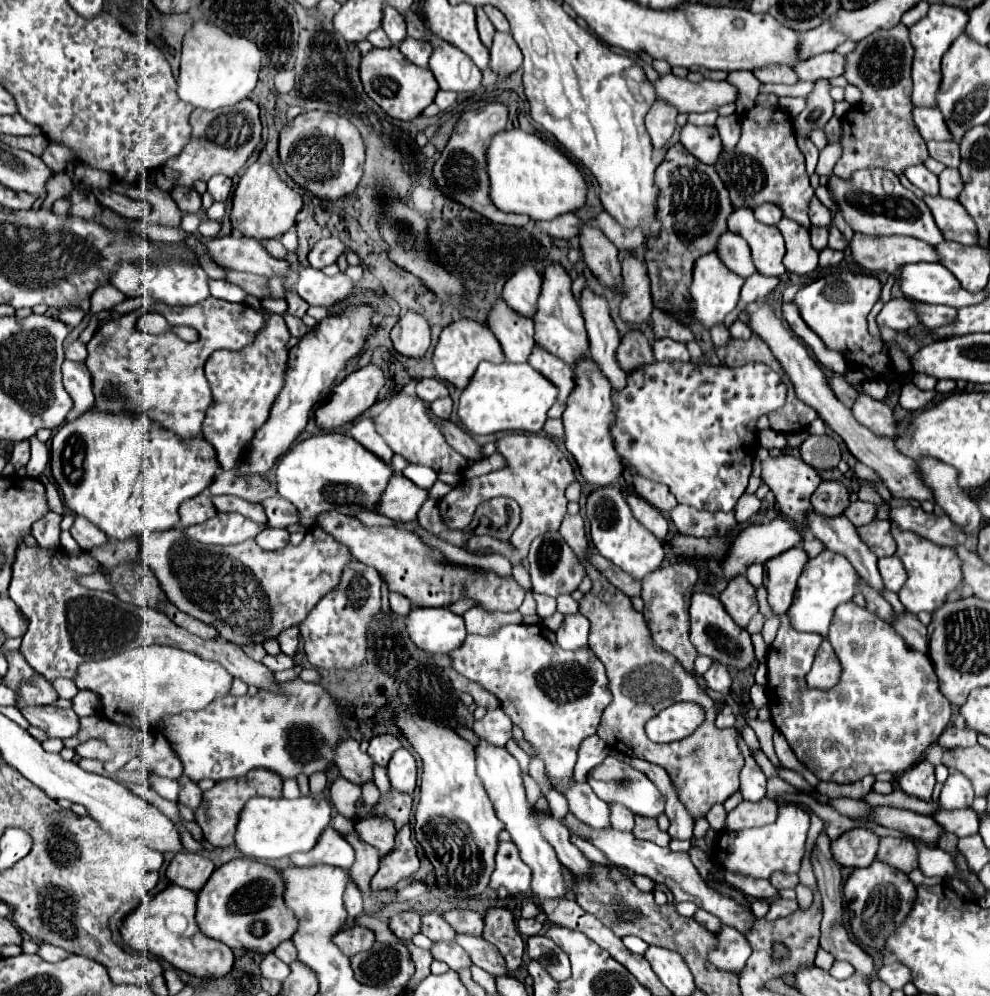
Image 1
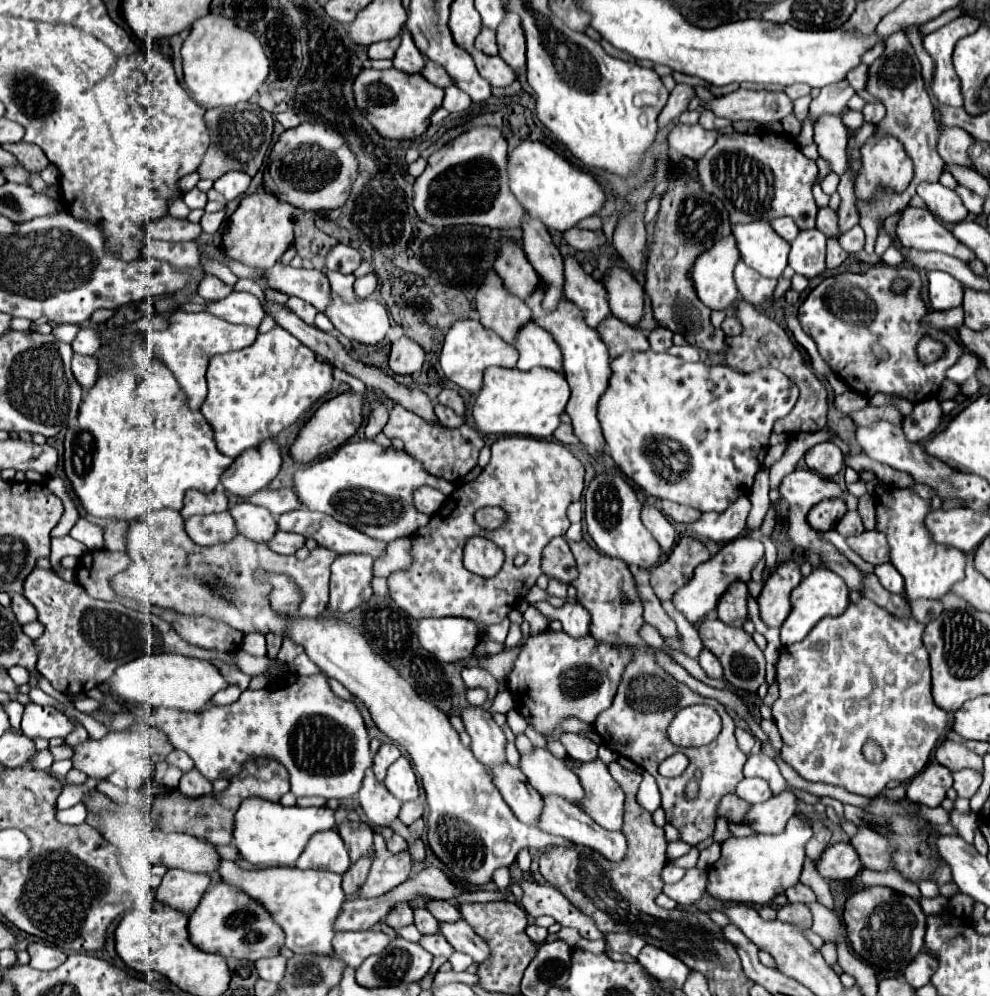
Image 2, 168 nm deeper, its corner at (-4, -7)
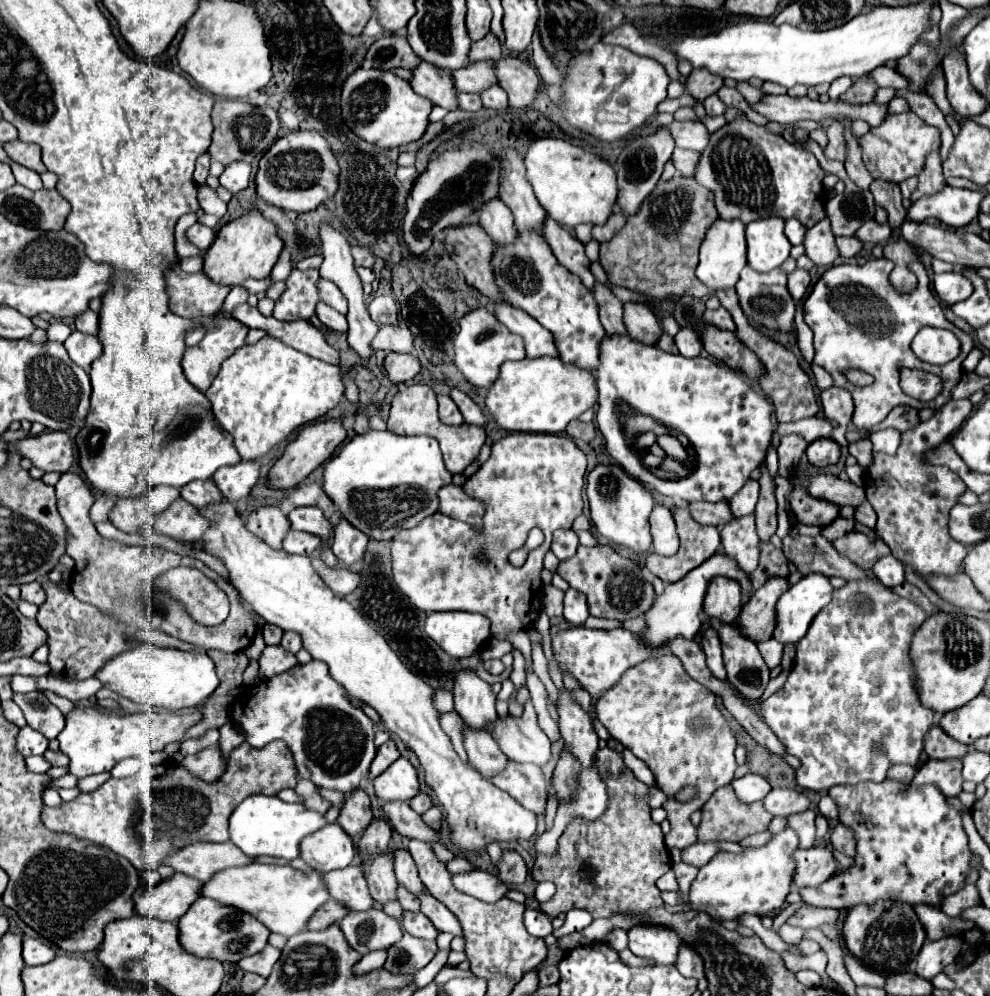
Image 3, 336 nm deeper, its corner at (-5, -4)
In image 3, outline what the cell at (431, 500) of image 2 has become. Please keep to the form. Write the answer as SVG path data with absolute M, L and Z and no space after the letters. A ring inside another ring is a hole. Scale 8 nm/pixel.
M444 486L440 492L440 512L446 516L452 516L456 520L468 522L474 528L482 526L484 516L484 502L478 498L472 498L464 492L462 486Z

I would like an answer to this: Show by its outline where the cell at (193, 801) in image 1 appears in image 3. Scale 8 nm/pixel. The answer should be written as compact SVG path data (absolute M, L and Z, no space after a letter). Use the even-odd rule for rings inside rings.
M214 744L214 746L208 746L204 750L200 750L198 754L192 754L192 756L186 756L186 760L182 762L194 776L206 780L206 782L214 782L218 780L224 770L226 770L226 762L222 758L222 752L220 752L220 744Z

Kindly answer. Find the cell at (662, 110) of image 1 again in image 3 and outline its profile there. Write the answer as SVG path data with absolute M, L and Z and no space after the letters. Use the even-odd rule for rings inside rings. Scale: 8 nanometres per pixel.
M696 68L686 82L686 90L694 96L694 98L706 98L710 94L716 94L720 88L724 86L724 78L722 76L712 76L712 72L708 72L706 68Z

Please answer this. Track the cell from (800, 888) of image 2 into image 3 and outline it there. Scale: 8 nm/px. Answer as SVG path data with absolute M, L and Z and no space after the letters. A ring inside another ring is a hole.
M886 778L878 784L860 782L856 786L832 786L828 794L838 806L838 822L856 832L856 856L850 868L842 870L820 886L800 888L800 896L806 904L818 908L850 910L858 904L874 904L876 900L900 900L910 906L934 904L940 908L942 898L964 888L974 854L970 852L968 836L962 828L962 814L948 804L946 796L936 788L936 784L916 788L912 784Z

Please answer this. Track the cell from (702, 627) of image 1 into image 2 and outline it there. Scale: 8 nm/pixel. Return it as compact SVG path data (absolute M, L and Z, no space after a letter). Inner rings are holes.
M707 615L699 623L699 635L701 635L703 647L709 649L713 655L717 655L717 659L721 661L721 665L725 669L725 679L733 687L745 689L745 691L759 689L759 685L765 681L765 657L763 657L763 651L755 645L753 637L749 637L749 633L745 633L743 629L735 629L735 627L725 625L715 615Z

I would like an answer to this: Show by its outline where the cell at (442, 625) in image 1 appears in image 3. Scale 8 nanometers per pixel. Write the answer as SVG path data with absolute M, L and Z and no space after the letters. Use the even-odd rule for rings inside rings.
M434 612L426 618L426 634L452 658L466 658L492 636L490 620L468 612Z

